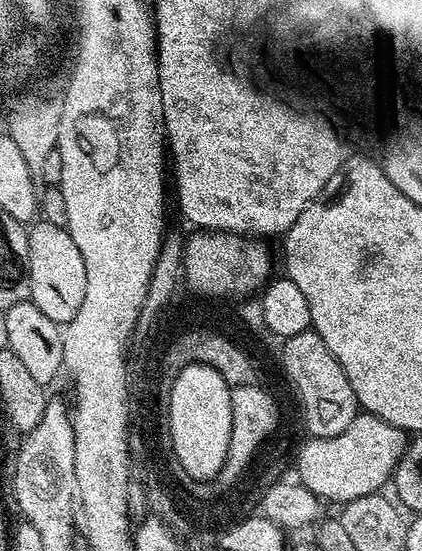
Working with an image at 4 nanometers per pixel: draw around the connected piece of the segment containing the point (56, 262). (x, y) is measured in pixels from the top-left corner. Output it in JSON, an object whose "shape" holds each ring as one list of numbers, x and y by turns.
{"shape":[[37,220,29,231,29,297,50,320,59,324,70,322,83,304,87,292,87,268,83,264,83,252,75,248,68,229,44,220]]}

